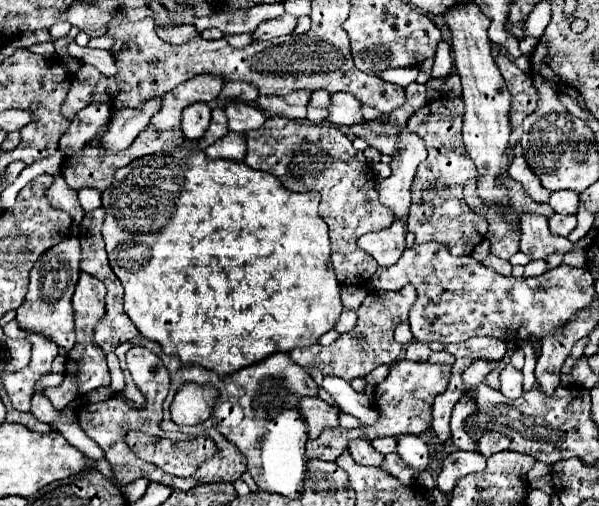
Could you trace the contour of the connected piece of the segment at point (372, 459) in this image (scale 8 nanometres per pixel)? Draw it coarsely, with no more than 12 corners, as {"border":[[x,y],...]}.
{"border":[[364,438],[352,440],[348,452],[362,466],[380,466],[384,456]]}

